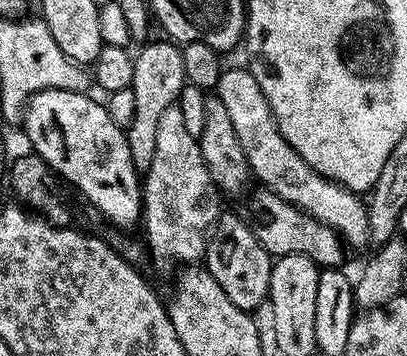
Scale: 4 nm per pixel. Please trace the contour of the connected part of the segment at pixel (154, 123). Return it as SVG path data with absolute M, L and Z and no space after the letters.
M172 41L153 42L146 42L138 50L142 51L133 55L135 77L132 89L135 95L135 113L125 131L125 136L131 149L131 161L139 173L151 169L151 157L155 157L155 132L159 129L159 117L163 109L174 106L180 100L181 91L186 85L181 47Z

